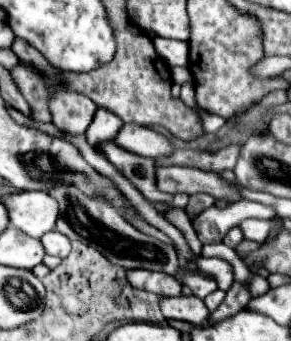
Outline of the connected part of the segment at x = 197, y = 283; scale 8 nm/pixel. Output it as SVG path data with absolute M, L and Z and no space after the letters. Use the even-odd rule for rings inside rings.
M180 267L184 274L183 284L187 285L193 295L204 299L211 292L218 289L217 282L213 278L201 278L199 275L187 272L186 267Z

